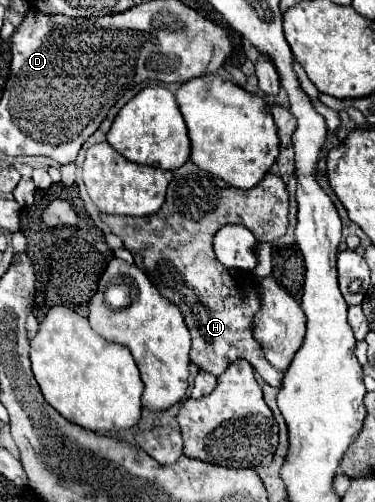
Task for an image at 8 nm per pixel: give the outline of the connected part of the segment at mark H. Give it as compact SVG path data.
M187 161L183 167L173 171L173 181L167 189L165 207L161 207L153 217L115 217L115 215L103 215L103 221L109 225L109 229L123 239L125 249L129 249L135 257L135 265L147 273L151 283L159 289L159 293L169 299L173 305L177 305L185 317L185 323L191 333L191 363L195 363L199 369L221 375L223 369L235 361L235 359L247 359L253 369L273 387L281 385L283 373L269 365L269 361L263 355L261 345L253 339L253 317L259 311L261 299L241 295L239 283L227 269L217 261L213 253L213 237L215 233L229 223L245 225L259 241L273 241L281 235L285 235L287 229L287 207L289 207L289 195L279 175L267 173L263 181L259 181L257 187L251 187L249 191L227 187L221 179L201 175L199 167L193 161Z

